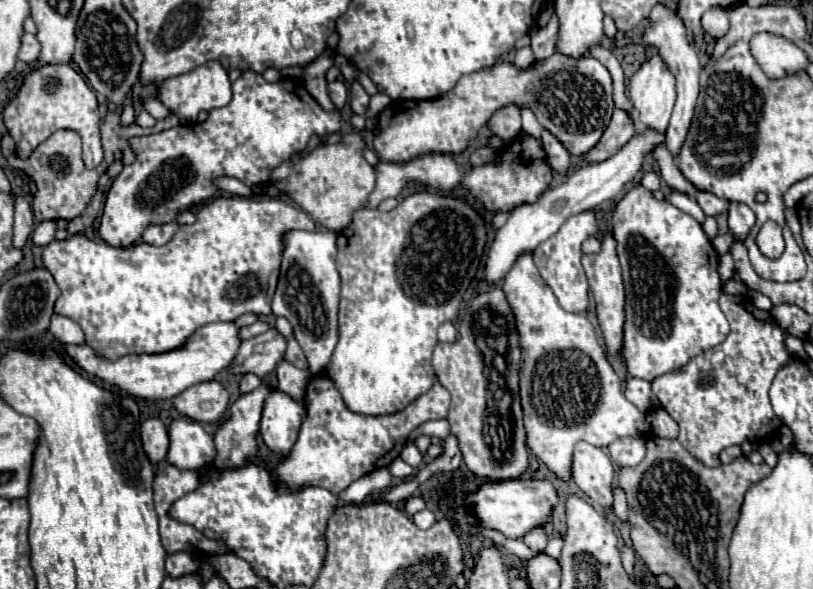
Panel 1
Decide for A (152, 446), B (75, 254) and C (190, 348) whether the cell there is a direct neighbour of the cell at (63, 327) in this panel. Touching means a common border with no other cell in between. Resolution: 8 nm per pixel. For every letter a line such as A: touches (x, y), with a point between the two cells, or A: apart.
A: apart
B: touches (75, 322)
C: touches (74, 344)

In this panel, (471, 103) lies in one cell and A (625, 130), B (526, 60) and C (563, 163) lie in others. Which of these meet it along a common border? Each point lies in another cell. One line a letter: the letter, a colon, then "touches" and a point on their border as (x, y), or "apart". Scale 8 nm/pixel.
A: touches (602, 133)
B: touches (519, 69)
C: touches (560, 141)

